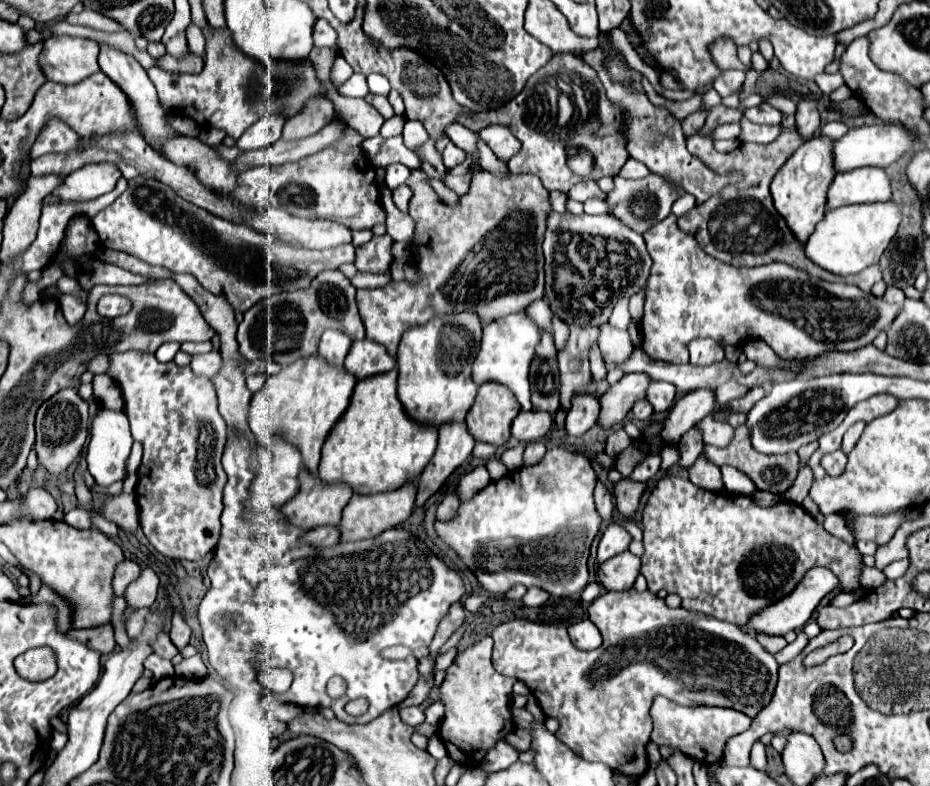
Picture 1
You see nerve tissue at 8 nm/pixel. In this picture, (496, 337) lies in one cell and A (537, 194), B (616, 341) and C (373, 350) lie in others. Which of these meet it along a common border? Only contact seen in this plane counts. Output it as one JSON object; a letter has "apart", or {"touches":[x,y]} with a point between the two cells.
{"A":{"touches":[503,317]},"B":"apart","C":"apart"}

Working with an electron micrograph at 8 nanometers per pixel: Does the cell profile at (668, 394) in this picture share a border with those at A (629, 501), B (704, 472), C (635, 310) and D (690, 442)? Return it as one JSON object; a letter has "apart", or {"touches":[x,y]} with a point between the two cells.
{"A":"apart","B":"apart","C":"apart","D":"apart"}

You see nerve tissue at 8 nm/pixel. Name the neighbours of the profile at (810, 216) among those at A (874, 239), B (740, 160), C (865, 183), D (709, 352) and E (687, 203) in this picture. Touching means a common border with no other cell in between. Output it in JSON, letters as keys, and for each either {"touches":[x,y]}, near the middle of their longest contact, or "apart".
{"A":{"touches":[816,225]},"B":{"touches":[772,198]},"C":{"touches":[827,191]},"D":"apart","E":"apart"}

